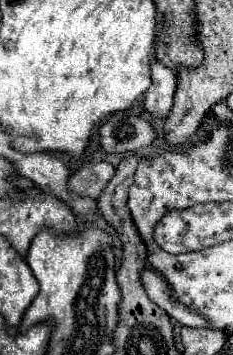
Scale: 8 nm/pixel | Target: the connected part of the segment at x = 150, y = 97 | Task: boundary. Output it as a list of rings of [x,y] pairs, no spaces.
[[[153,60],[151,64],[151,86],[145,92],[143,106],[155,118],[165,118],[173,106],[173,94],[177,88],[177,76],[173,70]]]

